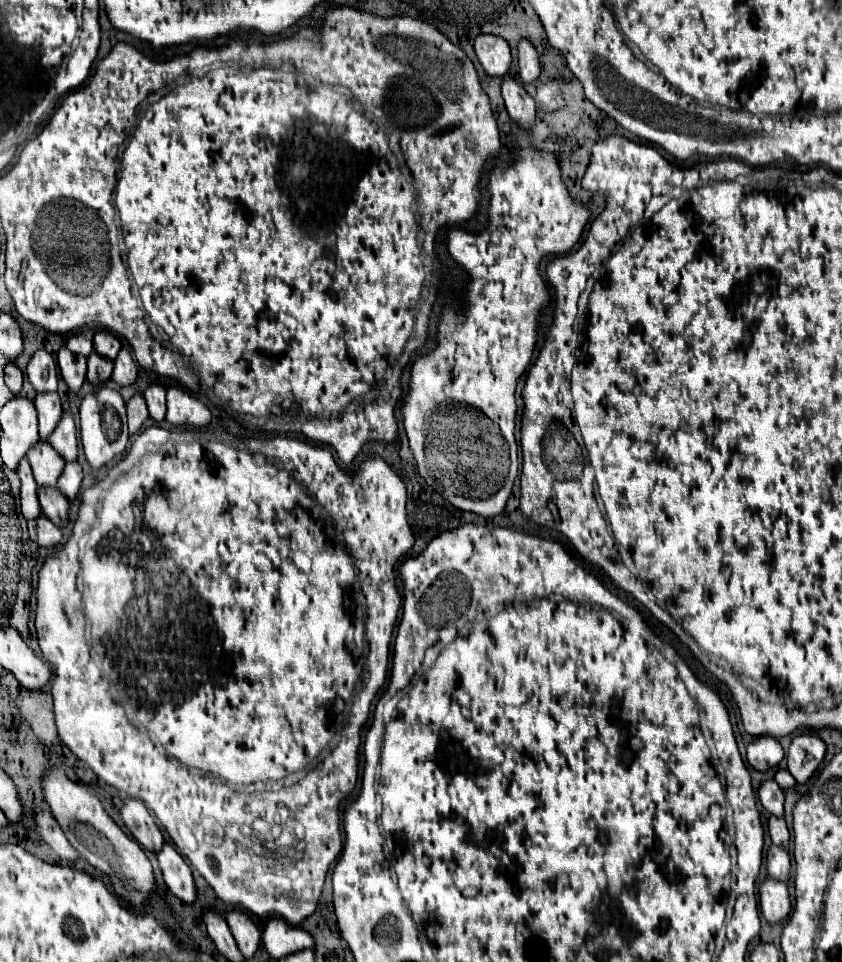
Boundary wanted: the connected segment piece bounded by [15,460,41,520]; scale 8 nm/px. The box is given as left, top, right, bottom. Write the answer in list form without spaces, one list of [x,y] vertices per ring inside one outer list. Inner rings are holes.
[[[21,460],[21,464],[15,470],[21,478],[21,510],[27,520],[33,520],[41,514],[39,498],[37,498],[37,482],[33,478],[31,466],[27,460]]]

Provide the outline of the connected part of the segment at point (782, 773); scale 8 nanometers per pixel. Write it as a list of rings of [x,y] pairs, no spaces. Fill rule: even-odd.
[[[779,768],[779,770],[777,770],[777,774],[775,774],[775,782],[777,782],[783,790],[795,786],[795,778],[789,774],[787,768]]]

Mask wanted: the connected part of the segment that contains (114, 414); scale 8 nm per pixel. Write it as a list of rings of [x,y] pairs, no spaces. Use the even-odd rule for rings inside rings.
[[[101,386],[99,390],[87,394],[81,400],[81,442],[87,456],[87,462],[91,468],[101,468],[105,464],[111,464],[115,458],[119,458],[127,444],[129,444],[129,432],[127,432],[127,414],[125,414],[125,402],[117,390]]]

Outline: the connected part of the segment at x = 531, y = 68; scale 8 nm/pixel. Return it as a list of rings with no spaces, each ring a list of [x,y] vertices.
[[[521,38],[517,44],[517,58],[519,58],[519,76],[523,82],[533,82],[539,78],[541,64],[533,44],[527,38]]]

